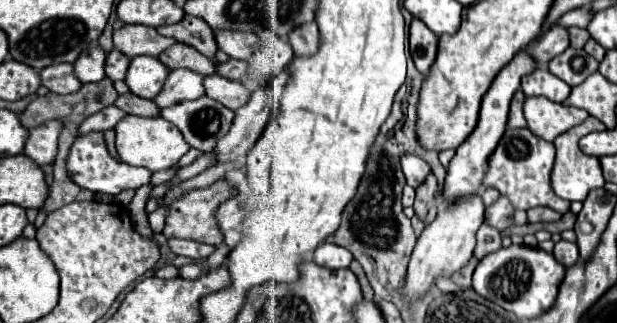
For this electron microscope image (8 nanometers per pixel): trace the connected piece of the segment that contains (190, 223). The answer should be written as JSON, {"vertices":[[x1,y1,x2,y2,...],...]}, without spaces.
{"vertices":[[218,180,216,184,212,184,208,188,200,188,200,190,194,190,190,194,178,198,172,204,170,214,166,216,166,226,164,226,162,234,166,238,186,238,186,240,196,240,196,242,206,242,206,244,220,246,222,244,222,234,216,226,214,210,218,208,218,204,222,204,226,198,230,198,232,192,234,192,232,184,228,184,226,180]]}

